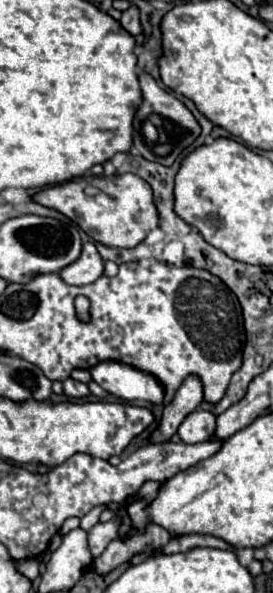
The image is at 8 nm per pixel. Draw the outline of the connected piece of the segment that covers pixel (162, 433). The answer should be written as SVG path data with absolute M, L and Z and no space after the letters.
M190 374L178 388L174 400L164 408L160 428L152 434L152 440L154 442L170 440L172 434L182 424L182 420L190 412L194 412L202 404L202 400L204 400L204 386L202 386L200 378L196 378L196 374Z

